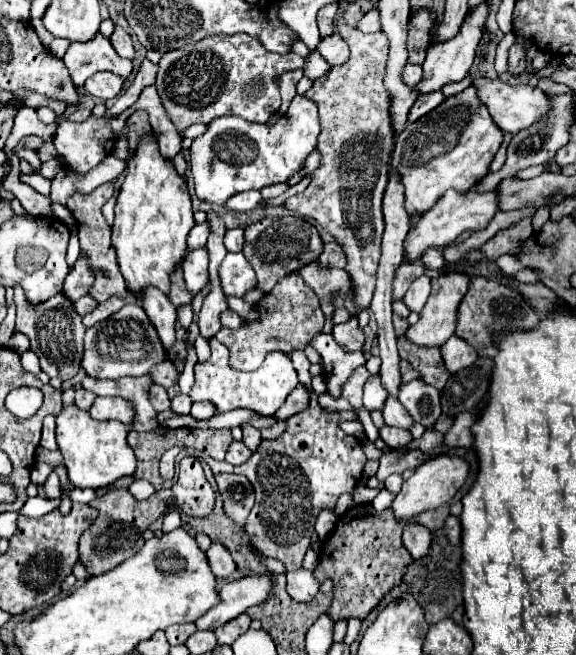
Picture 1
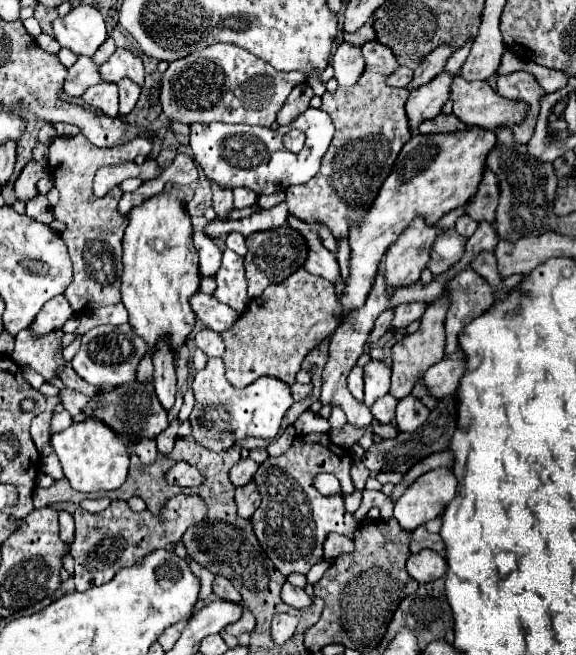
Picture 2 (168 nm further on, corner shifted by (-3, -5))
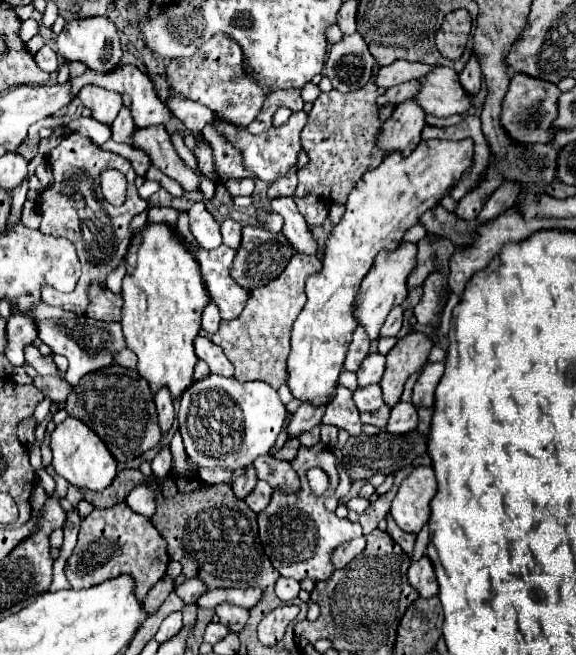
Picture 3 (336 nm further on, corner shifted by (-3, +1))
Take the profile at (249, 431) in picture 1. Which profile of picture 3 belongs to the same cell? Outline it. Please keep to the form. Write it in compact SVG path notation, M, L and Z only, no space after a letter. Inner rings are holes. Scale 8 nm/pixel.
M265 455L265 457L259 457L253 463L253 467L257 471L257 477L267 481L273 489L279 489L287 495L289 493L299 493L299 489L301 489L299 477L289 463L283 463L283 461L277 461L277 459Z

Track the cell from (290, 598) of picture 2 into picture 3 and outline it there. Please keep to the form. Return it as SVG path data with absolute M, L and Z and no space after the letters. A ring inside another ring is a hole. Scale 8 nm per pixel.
M279 577L277 583L275 583L275 595L277 595L281 601L285 601L285 603L297 599L299 591L301 591L299 581L293 581L293 579L287 579L287 577Z

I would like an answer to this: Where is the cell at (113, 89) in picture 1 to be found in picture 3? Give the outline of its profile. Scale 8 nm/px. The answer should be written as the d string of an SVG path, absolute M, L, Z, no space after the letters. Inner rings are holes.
M85 85L79 91L79 99L87 109L91 109L91 113L93 113L91 117L103 125L111 125L119 113L119 109L123 107L119 93L107 91L99 85Z

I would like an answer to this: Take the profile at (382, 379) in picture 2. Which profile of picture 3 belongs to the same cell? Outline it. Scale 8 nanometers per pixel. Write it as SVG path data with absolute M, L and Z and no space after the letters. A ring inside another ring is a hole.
M381 353L375 355L367 355L365 361L361 363L361 367L357 369L357 383L361 385L369 385L369 383L379 383L385 371L385 357Z

